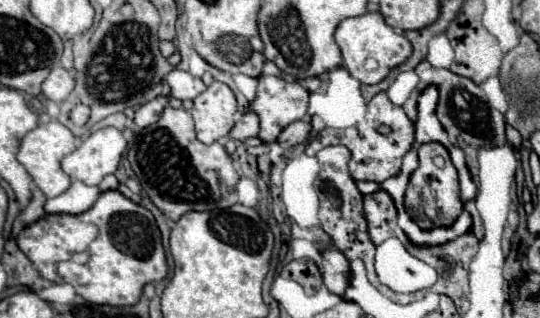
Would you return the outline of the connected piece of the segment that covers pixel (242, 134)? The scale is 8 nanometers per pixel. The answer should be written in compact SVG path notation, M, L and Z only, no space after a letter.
M242 117L230 131L230 137L238 139L238 141L246 141L248 137L256 137L256 135L258 135L258 119L256 117Z

